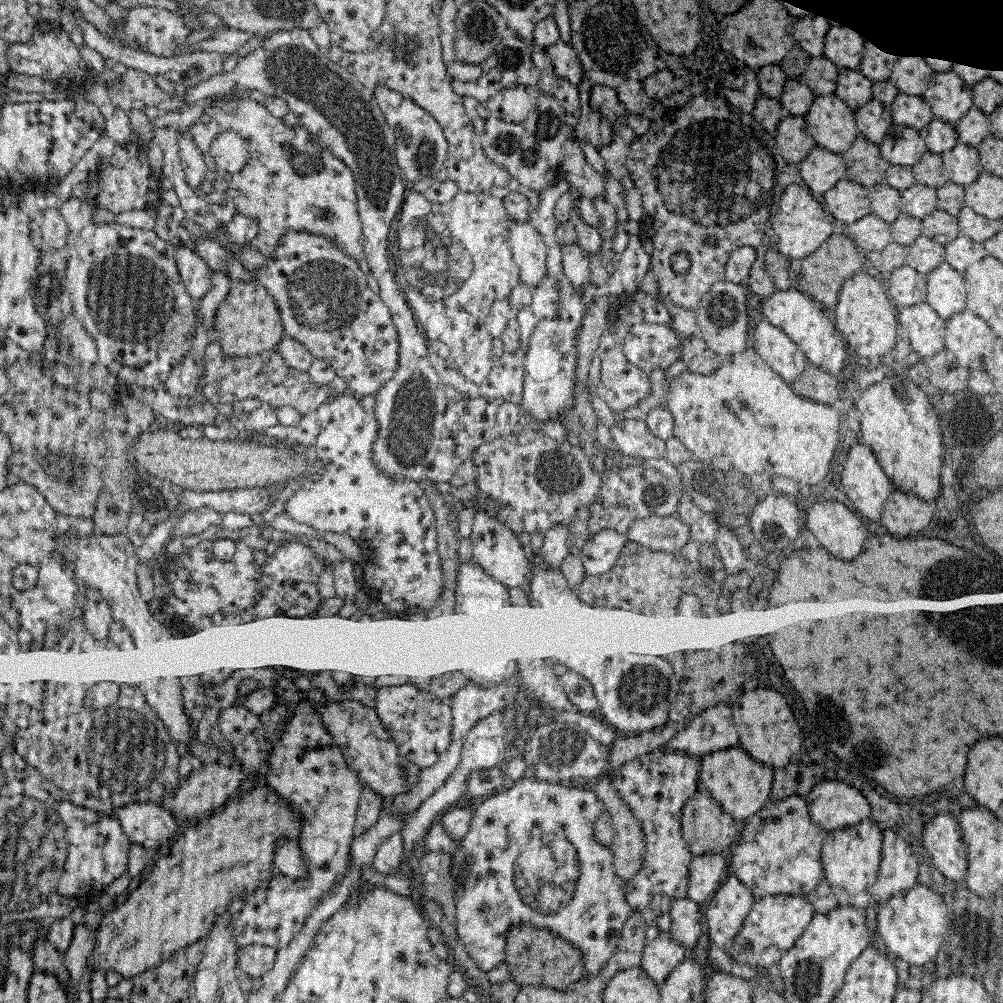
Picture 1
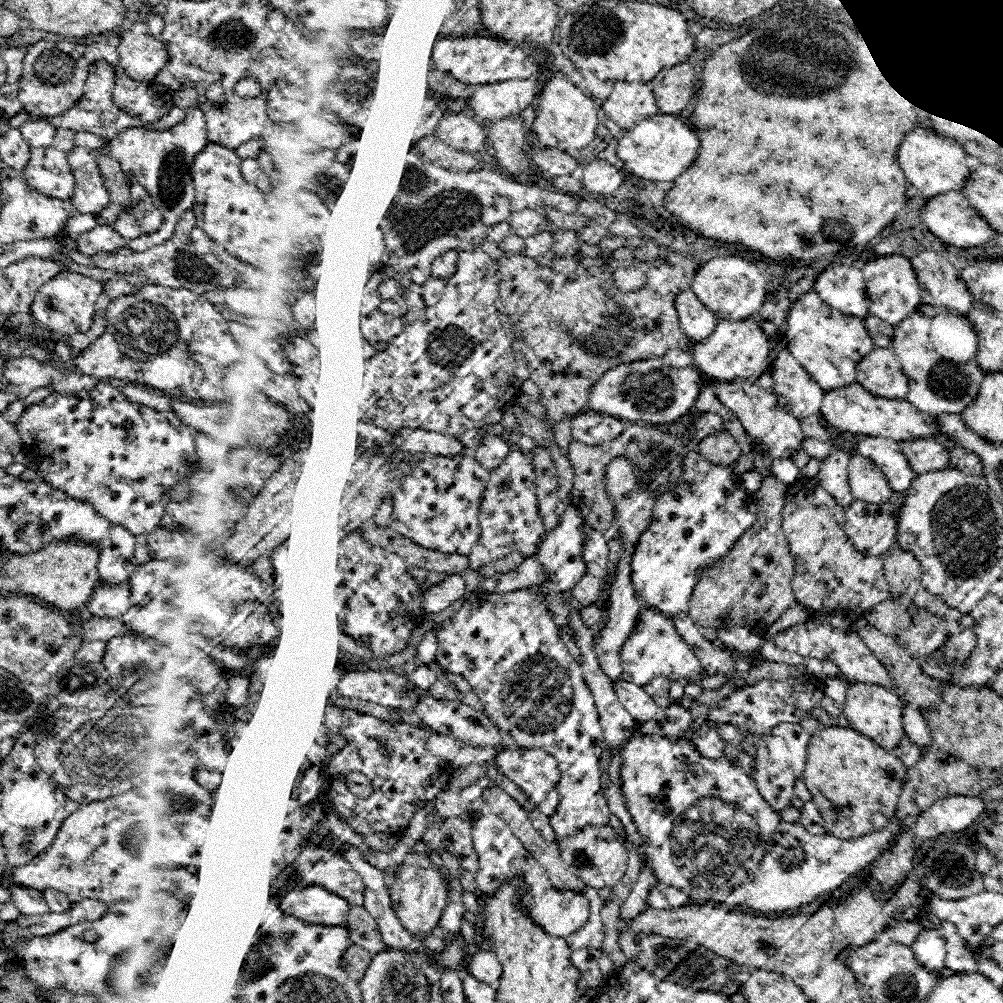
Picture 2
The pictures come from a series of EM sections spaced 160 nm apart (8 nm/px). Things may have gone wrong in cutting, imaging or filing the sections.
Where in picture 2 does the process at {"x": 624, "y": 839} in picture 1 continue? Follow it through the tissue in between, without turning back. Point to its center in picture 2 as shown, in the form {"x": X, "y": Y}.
{"x": 721, "y": 447}

